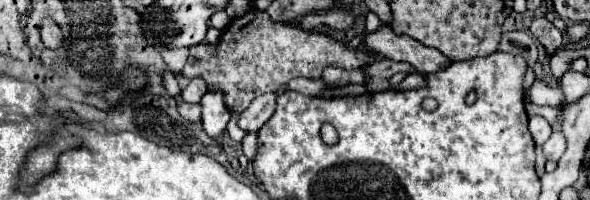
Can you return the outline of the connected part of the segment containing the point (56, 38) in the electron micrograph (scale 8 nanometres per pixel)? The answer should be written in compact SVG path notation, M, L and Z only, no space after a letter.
M44 18L42 24L40 24L40 38L42 38L42 42L44 42L46 48L56 50L56 48L62 46L62 38L64 36L62 36L62 30L58 28L58 24L54 20Z

